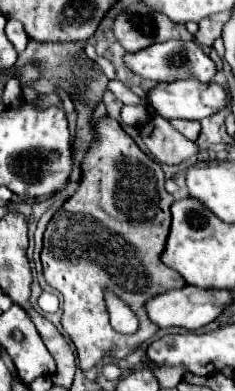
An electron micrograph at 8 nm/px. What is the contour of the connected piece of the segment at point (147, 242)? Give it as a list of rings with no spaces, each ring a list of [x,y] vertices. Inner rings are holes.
[[[103,118],[97,124],[97,130],[99,130],[99,138],[93,142],[93,146],[89,148],[83,160],[81,186],[75,192],[75,196],[69,198],[51,218],[45,230],[43,252],[41,252],[43,276],[47,284],[63,296],[61,324],[77,348],[77,360],[83,372],[97,366],[97,362],[103,358],[105,352],[111,354],[113,358],[125,358],[141,342],[149,340],[159,328],[149,320],[145,312],[145,302],[167,290],[185,286],[181,274],[177,274],[171,268],[165,268],[165,264],[161,262],[161,254],[165,250],[165,242],[171,226],[169,206],[173,204],[173,196],[167,194],[167,190],[163,188],[165,176],[161,166],[155,160],[151,160],[145,152],[141,152],[141,148],[133,142],[133,138],[127,132],[123,132],[119,122],[111,118]],[[103,288],[109,288],[113,294],[123,298],[133,308],[141,324],[135,334],[119,334],[111,328],[109,316],[105,314]]]

